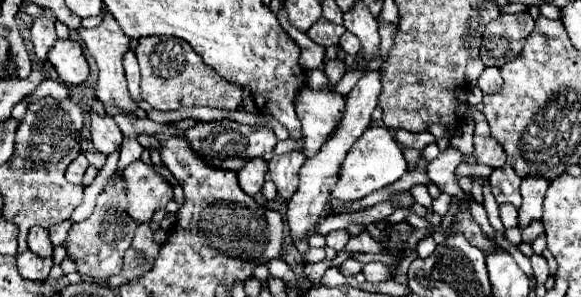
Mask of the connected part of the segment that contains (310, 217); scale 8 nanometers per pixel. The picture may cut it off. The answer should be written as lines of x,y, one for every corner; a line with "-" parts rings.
367,69
363,73
363,77
359,79
359,83
353,87
353,91
345,97
345,115
343,115
337,131
329,137
329,141
323,145
323,149
313,159
307,159
305,165
301,167
299,189
289,199
289,205
287,205
287,223
291,229
291,237
305,239
309,229
315,229
319,217
325,211
325,205
331,201
329,191
335,187
335,183
339,179
339,169
341,169
341,163
343,163
349,147
363,135
363,131
371,123
371,113
377,107
379,93
381,93
381,71
379,69
377,71

